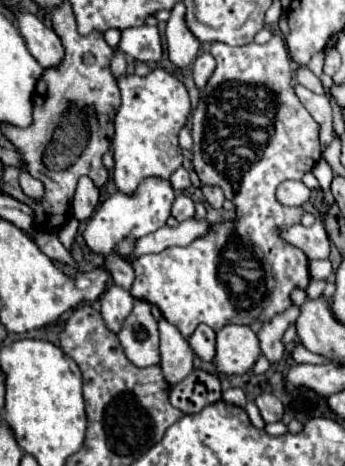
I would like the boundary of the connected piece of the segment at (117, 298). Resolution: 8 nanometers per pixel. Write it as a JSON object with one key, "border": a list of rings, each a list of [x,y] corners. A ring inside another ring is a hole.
{"border":[[[112,284],[106,288],[106,292],[102,294],[102,318],[106,322],[106,326],[112,332],[118,332],[122,328],[124,318],[130,314],[134,306],[134,298],[130,296],[128,290]]]}

